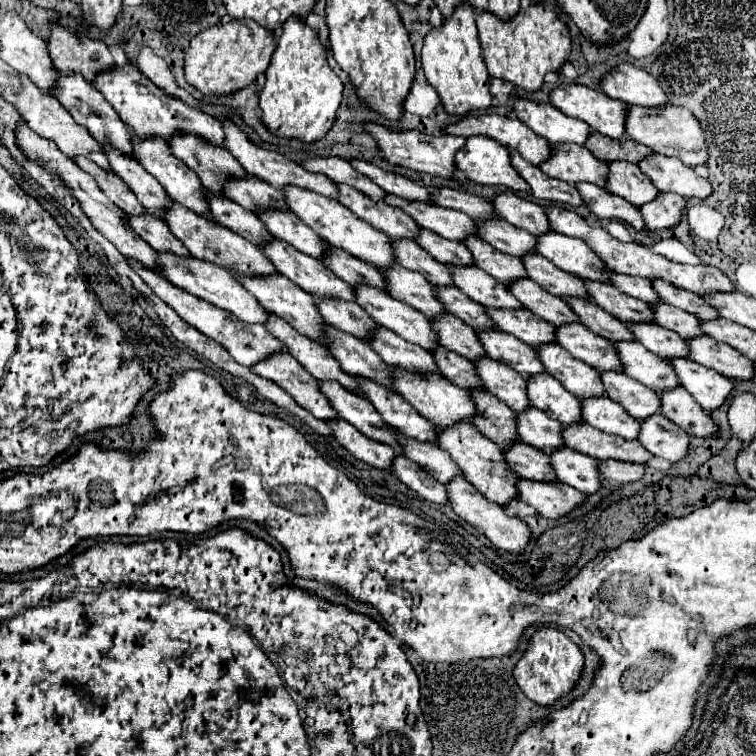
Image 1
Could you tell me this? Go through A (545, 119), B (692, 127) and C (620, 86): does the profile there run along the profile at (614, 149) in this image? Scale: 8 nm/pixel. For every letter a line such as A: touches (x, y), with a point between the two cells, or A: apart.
A: touches (589, 138)
B: touches (640, 143)
C: apart

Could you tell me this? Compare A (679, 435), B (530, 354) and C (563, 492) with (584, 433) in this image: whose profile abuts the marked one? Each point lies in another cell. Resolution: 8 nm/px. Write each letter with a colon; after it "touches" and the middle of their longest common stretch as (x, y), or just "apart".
A: touches (644, 447)
B: apart
C: apart

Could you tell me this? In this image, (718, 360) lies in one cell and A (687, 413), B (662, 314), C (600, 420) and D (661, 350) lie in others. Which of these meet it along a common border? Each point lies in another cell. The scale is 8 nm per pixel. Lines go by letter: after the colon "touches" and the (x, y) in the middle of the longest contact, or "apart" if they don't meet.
A: apart
B: touches (696, 337)
C: apart
D: touches (690, 349)

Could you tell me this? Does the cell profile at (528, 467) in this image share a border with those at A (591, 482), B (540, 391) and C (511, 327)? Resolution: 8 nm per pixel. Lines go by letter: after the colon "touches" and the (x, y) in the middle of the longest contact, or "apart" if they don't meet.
A: touches (553, 467)
B: apart
C: apart

